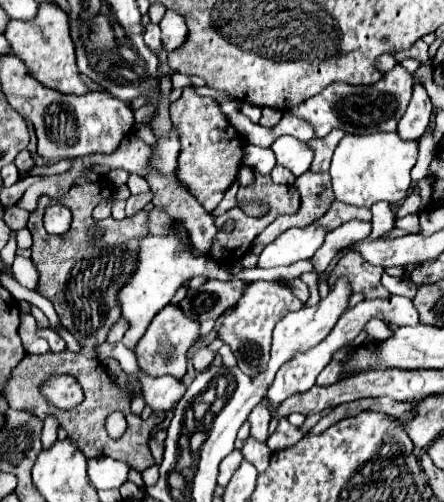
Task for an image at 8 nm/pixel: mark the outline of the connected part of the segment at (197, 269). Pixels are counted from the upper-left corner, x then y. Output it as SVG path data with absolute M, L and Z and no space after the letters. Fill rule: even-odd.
M174 221L172 233L168 235L146 235L140 239L138 257L136 257L136 269L130 273L128 281L122 285L122 289L116 295L116 301L120 305L122 317L128 321L128 331L122 339L122 343L134 351L136 343L144 335L146 327L154 319L154 315L170 303L170 299L176 295L176 291L190 281L192 277L206 277L206 279L234 279L224 271L222 265L212 263L210 257L196 257L192 251L192 241L188 235L188 229L184 221Z

